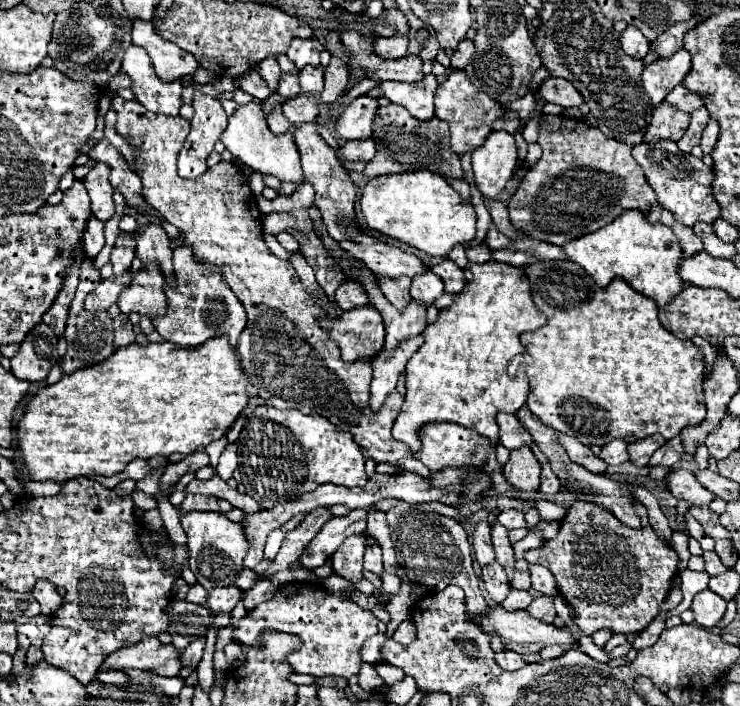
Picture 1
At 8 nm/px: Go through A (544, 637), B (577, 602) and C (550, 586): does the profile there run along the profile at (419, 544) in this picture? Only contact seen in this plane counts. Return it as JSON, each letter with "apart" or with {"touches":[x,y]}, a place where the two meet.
{"A":{"touches":[481,616]},"B":"apart","C":"apart"}

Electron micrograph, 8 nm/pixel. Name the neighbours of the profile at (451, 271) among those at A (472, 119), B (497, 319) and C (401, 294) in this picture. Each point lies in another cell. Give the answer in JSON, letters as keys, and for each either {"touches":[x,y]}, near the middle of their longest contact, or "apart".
{"A":"apart","B":{"touches":[464,285]},"C":"apart"}

